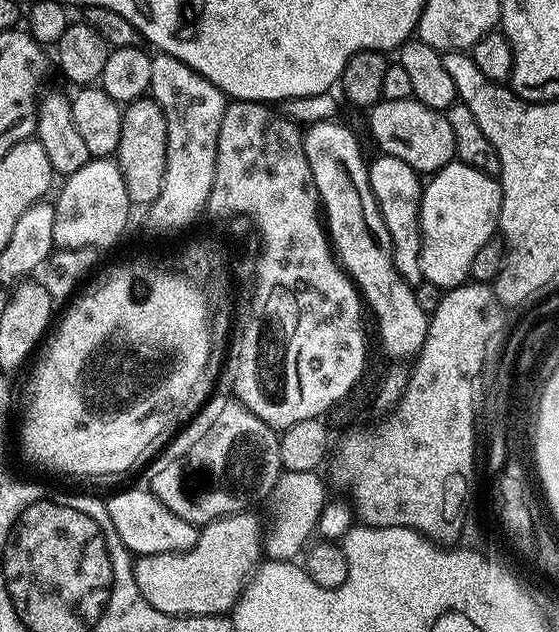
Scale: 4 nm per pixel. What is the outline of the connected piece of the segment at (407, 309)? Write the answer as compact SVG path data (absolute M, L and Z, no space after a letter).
M341 121L328 123L311 123L304 128L305 156L307 165L311 165L313 180L317 186L317 197L323 208L323 219L327 224L327 234L331 246L346 275L353 280L362 300L373 310L377 318L377 327L381 330L381 343L393 361L407 361L420 355L421 346L425 343L429 316L419 309L419 301L415 301L415 290L402 279L395 269L391 233L387 233L387 225L379 213L379 205L371 193L369 184L369 168L367 159L361 156L361 147L349 127L344 127Z

